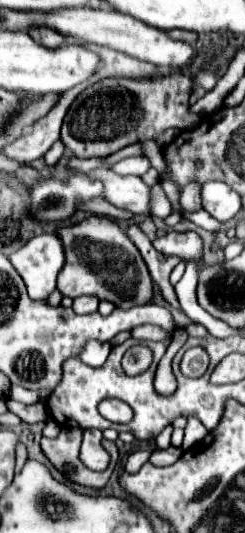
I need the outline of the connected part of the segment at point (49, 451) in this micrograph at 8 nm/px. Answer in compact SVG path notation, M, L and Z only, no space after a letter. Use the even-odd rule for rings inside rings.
M61 428L57 438L43 438L41 448L45 456L53 462L53 466L65 474L67 480L91 486L91 488L103 488L117 464L117 446L109 440L105 440L105 450L111 456L111 462L107 470L93 472L79 460L79 446L81 446L81 430L79 428Z

